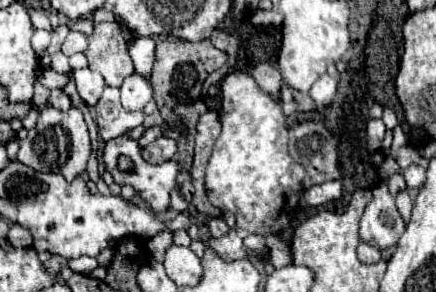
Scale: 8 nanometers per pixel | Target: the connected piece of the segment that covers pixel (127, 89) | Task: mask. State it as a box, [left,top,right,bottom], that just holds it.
[120,72,154,110]

